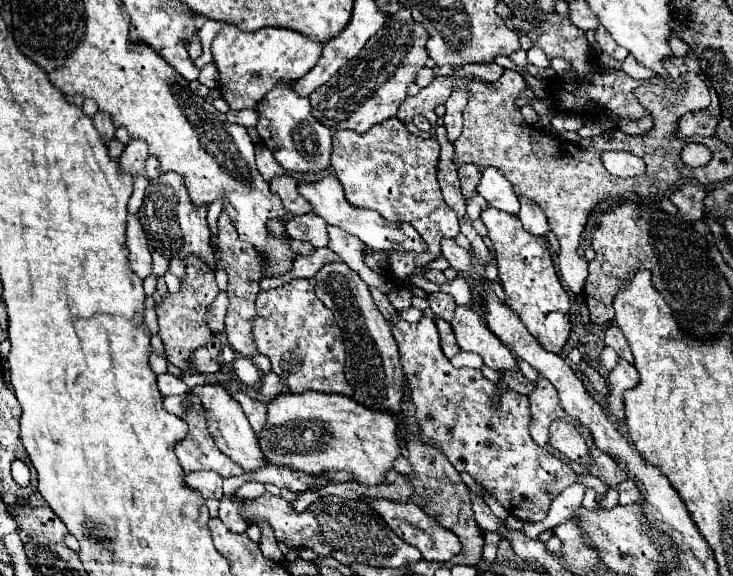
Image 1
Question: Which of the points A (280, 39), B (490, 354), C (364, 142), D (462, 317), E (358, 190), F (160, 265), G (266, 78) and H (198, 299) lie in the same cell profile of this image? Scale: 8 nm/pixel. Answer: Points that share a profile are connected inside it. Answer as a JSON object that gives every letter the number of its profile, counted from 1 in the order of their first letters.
{"A":1,"B":2,"C":3,"D":2,"E":3,"F":4,"G":1,"H":5}

